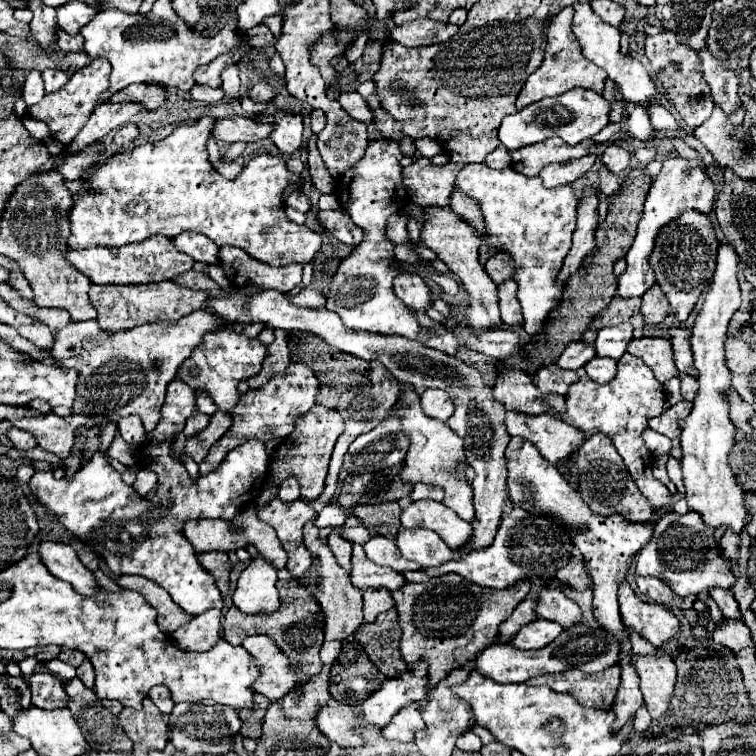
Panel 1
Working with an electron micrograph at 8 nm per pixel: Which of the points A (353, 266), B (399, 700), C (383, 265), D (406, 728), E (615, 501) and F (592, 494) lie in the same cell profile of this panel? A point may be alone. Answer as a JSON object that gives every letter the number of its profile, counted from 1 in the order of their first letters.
{"A":1,"B":2,"C":1,"D":3,"E":4,"F":4}

